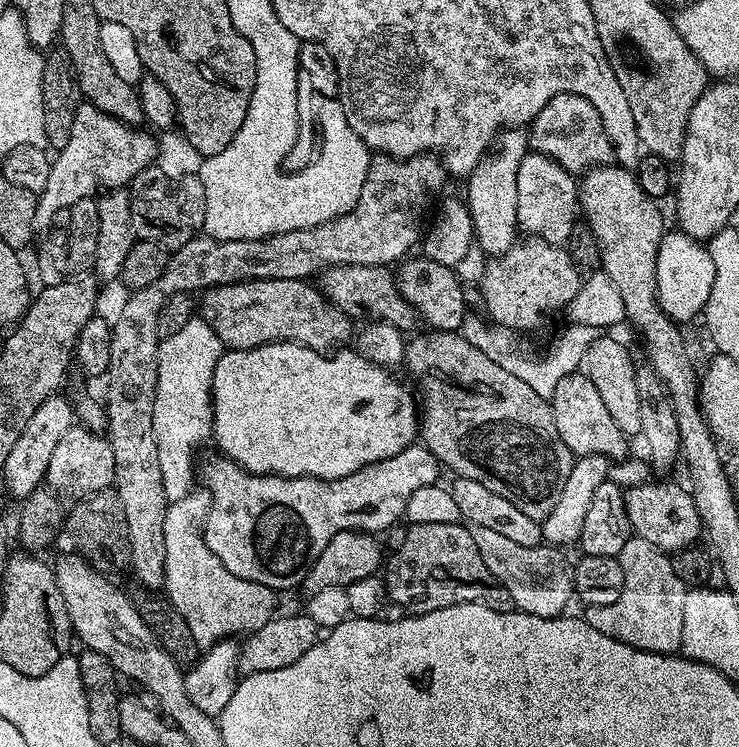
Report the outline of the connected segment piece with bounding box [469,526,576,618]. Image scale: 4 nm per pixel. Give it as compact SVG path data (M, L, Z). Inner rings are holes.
M470 526L469 532L482 562L510 594L517 611L530 613L534 617L552 618L563 615L568 610L570 600L575 597L575 565L563 553L563 549L549 544L538 547L519 545L486 526Z

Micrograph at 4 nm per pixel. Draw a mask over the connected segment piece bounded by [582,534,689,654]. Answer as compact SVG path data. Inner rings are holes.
M632 534L618 557L624 575L622 598L606 606L588 606L582 618L598 634L606 634L618 642L626 642L647 652L676 654L682 642L682 605L689 589L674 574L672 556L646 538Z

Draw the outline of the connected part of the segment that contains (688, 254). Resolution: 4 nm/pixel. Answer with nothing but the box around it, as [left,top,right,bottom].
[655,231,715,324]

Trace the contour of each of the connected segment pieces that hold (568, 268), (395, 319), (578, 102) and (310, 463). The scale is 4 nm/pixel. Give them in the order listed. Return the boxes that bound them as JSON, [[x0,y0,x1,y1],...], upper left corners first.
[[480,238,582,329],[318,264,418,334],[530,94,614,173],[212,342,418,480]]

